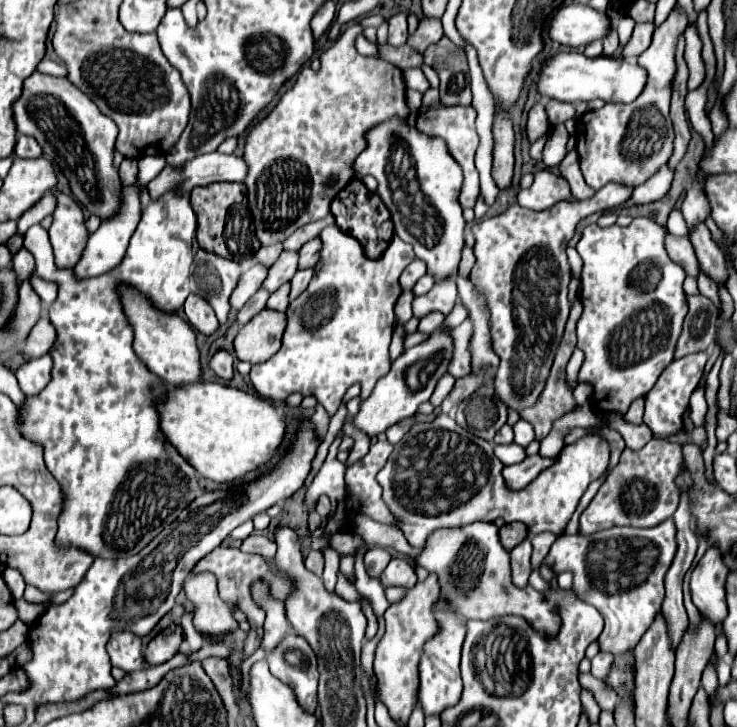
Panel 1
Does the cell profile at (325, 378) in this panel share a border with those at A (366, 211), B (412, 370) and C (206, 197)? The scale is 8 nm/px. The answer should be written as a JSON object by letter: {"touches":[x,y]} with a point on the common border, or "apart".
{"A":{"touches":[361,244]},"B":{"touches":[377,382]},"C":"apart"}

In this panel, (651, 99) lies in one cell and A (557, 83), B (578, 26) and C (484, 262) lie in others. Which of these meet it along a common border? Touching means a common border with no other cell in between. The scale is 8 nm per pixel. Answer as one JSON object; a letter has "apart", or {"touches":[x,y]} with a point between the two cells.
{"A":{"touches":[641,92]},"B":"apart","C":{"touches":[616,184]}}

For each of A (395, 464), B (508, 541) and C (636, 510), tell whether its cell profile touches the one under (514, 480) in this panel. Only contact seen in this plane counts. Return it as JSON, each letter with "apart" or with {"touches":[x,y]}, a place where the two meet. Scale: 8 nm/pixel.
{"A":{"touches":[527,484]},"B":"apart","C":"apart"}

